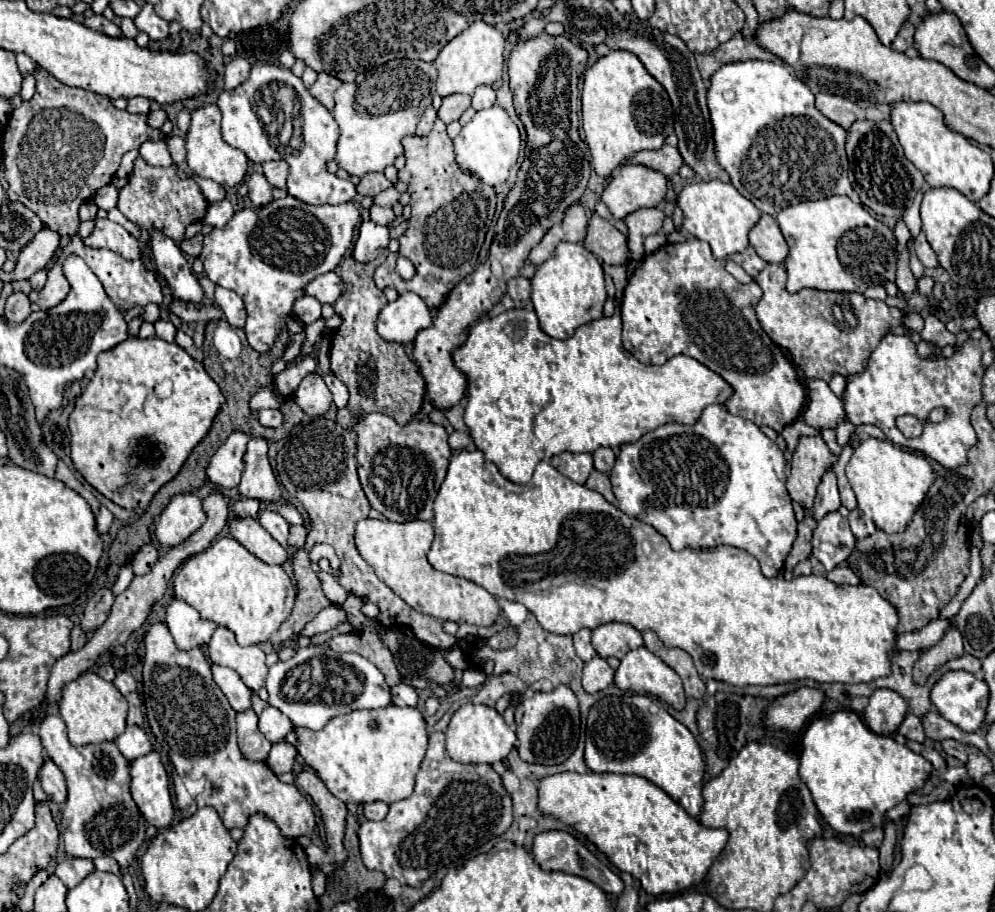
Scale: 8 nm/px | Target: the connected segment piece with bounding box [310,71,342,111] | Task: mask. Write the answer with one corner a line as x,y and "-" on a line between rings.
322,71
322,73
318,73
316,83
310,87
310,93
312,93
312,97
316,97
326,109
332,111
332,107
334,107
332,95
334,95
334,91
336,91
340,85
342,85
340,79
336,79
336,77
332,77
332,75
328,75
328,73

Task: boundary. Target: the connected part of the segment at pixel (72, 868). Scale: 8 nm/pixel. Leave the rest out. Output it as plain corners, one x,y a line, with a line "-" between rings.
64,859
56,865
54,875
68,887
76,887
90,871
94,871
94,865
90,859

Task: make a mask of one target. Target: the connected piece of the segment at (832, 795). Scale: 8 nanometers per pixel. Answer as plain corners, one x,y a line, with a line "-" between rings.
836,711
834,719
814,719
802,739
800,755
800,777
808,785
814,803
826,823
846,835
860,835
876,825
884,823
884,813
906,799
906,795
926,781
928,773
934,771
932,765
922,757
896,743
892,737
876,735
854,711

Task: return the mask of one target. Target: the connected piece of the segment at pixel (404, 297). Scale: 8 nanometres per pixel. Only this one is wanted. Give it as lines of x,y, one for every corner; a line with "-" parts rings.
402,293
396,301
388,303
376,321
378,333
396,343
412,343
420,329
432,323
426,303
416,293

